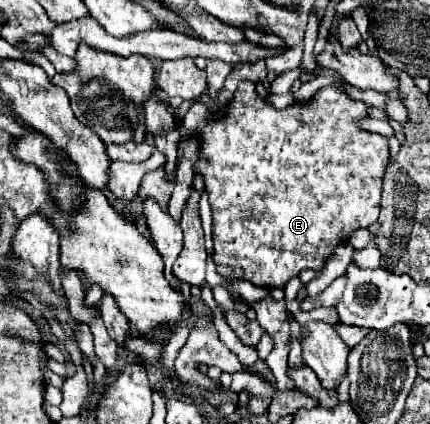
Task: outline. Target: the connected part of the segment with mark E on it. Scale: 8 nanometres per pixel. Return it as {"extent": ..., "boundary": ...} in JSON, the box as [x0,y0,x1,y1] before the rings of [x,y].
{"extent":[194,81,390,287],"boundary":[[[240,81],[238,89],[224,109],[222,115],[212,115],[206,125],[200,123],[196,129],[196,137],[200,141],[198,147],[198,161],[194,163],[194,173],[202,175],[210,209],[212,209],[212,239],[214,239],[214,263],[222,277],[226,279],[240,279],[250,281],[256,287],[284,287],[292,277],[296,277],[302,269],[314,269],[320,271],[330,257],[330,253],[348,241],[350,233],[360,227],[370,227],[378,219],[378,201],[382,191],[382,173],[386,171],[390,153],[388,153],[388,141],[382,135],[374,135],[368,131],[362,131],[356,125],[358,117],[366,117],[368,105],[362,101],[352,101],[346,93],[342,93],[338,87],[330,85],[326,89],[320,89],[312,101],[308,103],[294,103],[286,109],[272,107],[264,97],[260,97],[254,89],[252,81]]]}

